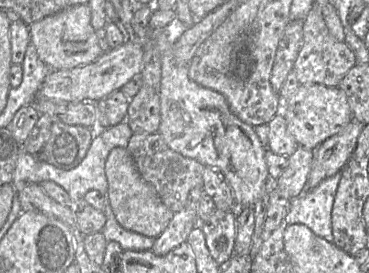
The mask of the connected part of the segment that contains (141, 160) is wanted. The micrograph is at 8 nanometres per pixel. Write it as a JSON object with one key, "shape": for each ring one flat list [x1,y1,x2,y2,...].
{"shape":[[158,132,151,134,133,133,126,148,141,177,153,186,162,202,173,213,186,206,191,189,202,185,205,166,195,159,185,157,170,149]]}

